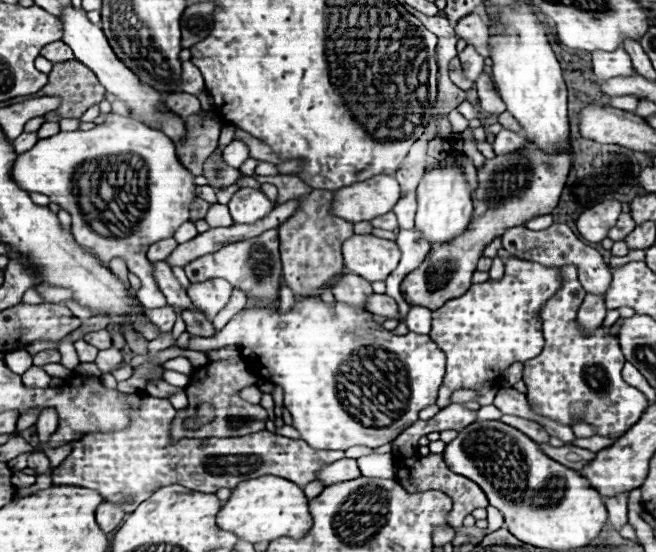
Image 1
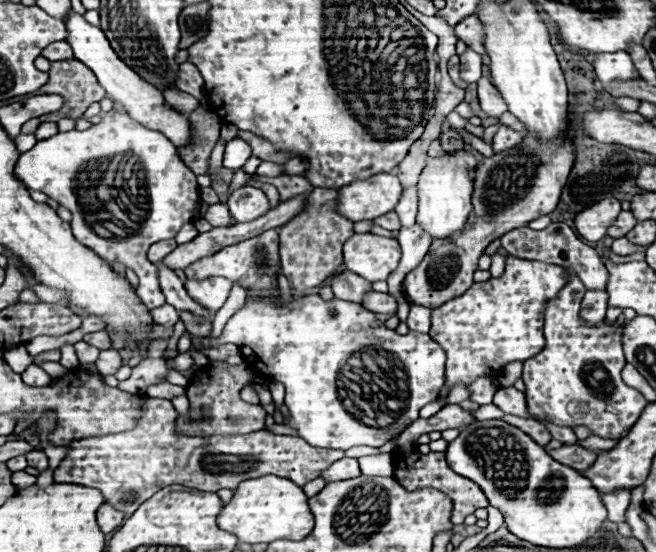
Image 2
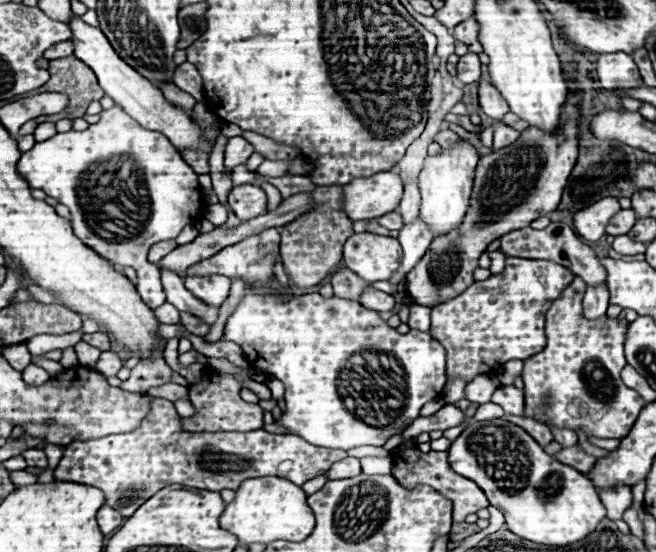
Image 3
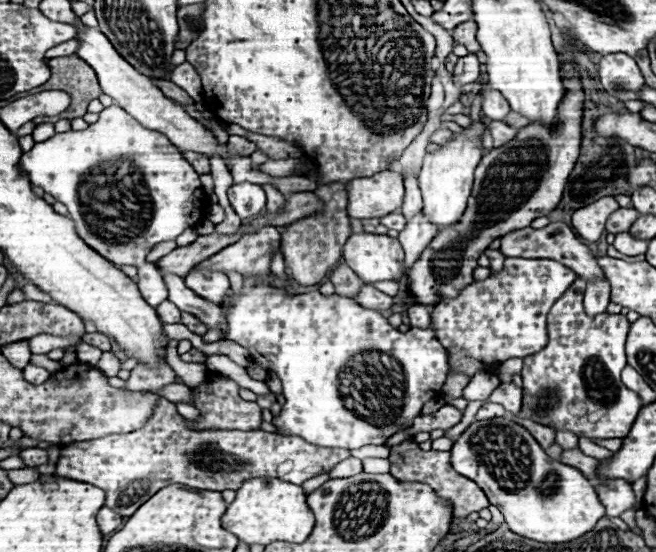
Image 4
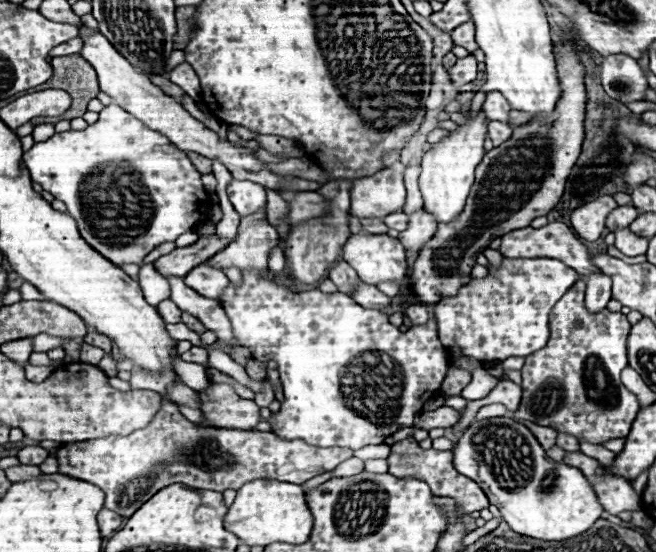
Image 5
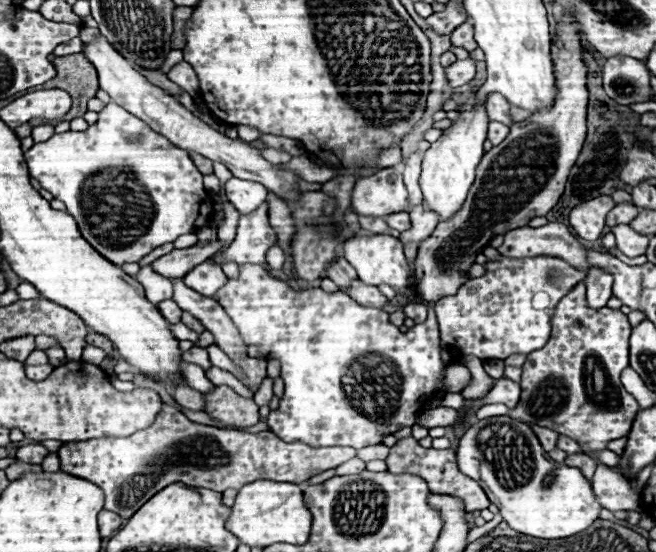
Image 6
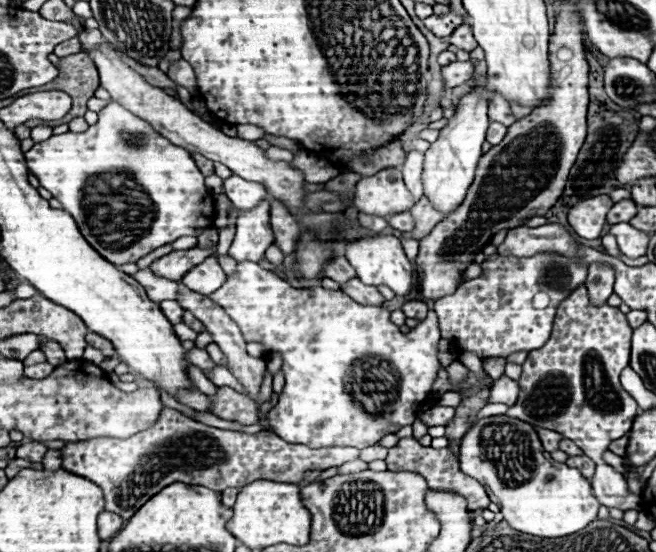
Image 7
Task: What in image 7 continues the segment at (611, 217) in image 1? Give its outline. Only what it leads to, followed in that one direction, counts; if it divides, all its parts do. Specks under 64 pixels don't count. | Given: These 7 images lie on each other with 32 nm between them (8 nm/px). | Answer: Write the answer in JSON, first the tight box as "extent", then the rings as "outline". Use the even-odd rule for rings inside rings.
{"extent":[568,196,614,240],"outline":[[[594,196],[594,198],[582,200],[570,208],[568,222],[580,238],[594,240],[600,236],[606,224],[606,214],[612,208],[612,204],[614,202],[610,200],[610,196]]]}

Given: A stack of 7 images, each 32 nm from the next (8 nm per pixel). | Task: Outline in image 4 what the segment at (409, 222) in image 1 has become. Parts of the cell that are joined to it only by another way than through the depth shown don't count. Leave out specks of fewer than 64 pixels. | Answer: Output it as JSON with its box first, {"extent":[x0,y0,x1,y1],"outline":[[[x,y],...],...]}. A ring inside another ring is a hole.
{"extent":[400,176,422,220],"outline":[[[408,176],[404,180],[404,186],[406,186],[406,194],[404,194],[404,202],[400,206],[400,212],[404,214],[406,220],[410,220],[412,216],[416,216],[416,212],[422,210],[422,196],[418,190],[416,176]]]}

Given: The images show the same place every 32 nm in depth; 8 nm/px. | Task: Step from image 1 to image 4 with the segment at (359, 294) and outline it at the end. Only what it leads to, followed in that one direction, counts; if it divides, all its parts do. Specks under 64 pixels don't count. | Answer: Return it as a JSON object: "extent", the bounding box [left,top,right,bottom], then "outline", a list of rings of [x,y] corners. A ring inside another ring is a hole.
{"extent":[330,262,364,298],"outline":[[[344,262],[338,264],[338,268],[330,274],[330,280],[336,288],[336,294],[348,296],[348,298],[354,298],[360,292],[360,288],[364,286],[364,282]]]}

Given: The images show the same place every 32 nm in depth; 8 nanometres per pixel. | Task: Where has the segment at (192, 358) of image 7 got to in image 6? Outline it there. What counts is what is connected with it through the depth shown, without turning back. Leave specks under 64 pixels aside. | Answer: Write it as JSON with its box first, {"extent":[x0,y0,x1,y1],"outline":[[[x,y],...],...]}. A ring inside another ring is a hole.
{"extent":[182,346,210,370],"outline":[[[194,346],[194,348],[190,348],[188,352],[182,354],[182,360],[184,360],[184,362],[190,362],[190,364],[198,364],[198,366],[202,366],[204,370],[210,368],[210,360],[208,360],[208,352],[206,352],[206,348],[198,348],[198,346]]]}

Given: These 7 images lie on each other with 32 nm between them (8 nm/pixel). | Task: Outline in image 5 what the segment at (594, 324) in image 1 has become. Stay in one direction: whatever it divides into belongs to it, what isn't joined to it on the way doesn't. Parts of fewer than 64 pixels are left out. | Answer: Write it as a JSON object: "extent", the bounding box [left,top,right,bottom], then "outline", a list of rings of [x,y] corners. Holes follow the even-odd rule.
{"extent":[584,274,612,314],"outline":[[[592,274],[586,278],[586,298],[584,304],[588,308],[588,312],[596,314],[602,312],[606,308],[606,304],[610,302],[610,288],[612,282],[606,274]]]}

